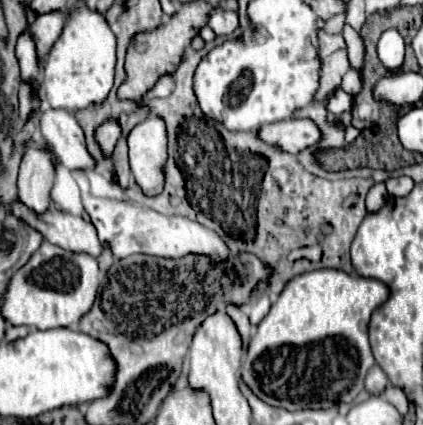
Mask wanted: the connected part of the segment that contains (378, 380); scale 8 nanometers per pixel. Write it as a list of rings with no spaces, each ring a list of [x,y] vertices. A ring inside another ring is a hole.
[[[375,364],[375,366],[369,370],[367,378],[365,378],[365,388],[367,388],[371,394],[381,394],[381,392],[387,388],[387,382],[389,382],[387,374],[383,374],[383,370]]]

